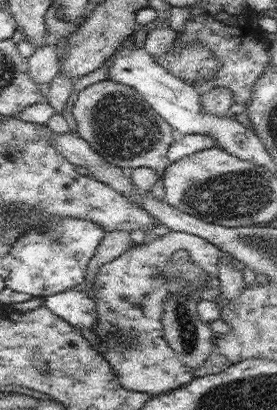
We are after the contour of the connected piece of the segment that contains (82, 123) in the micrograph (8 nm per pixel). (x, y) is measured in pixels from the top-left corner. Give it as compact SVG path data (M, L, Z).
M107 79L93 83L77 93L71 113L77 123L77 135L85 139L107 163L127 171L135 167L149 167L157 173L163 173L171 165L167 149L173 143L173 129L133 87Z

